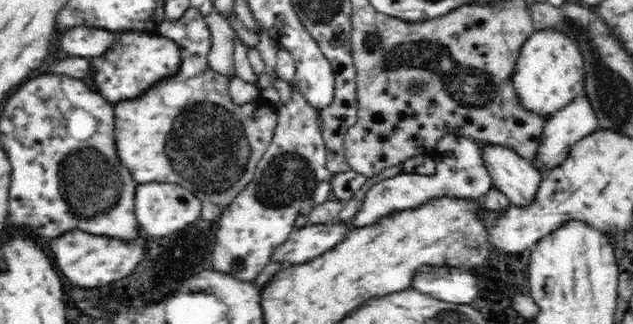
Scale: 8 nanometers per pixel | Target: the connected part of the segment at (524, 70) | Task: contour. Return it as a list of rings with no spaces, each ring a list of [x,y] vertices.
[[[554,29],[533,31],[521,48],[515,62],[512,84],[520,104],[530,112],[538,112],[549,119],[560,108],[572,103],[577,96],[584,96],[584,69],[582,52],[577,42],[564,32]]]

